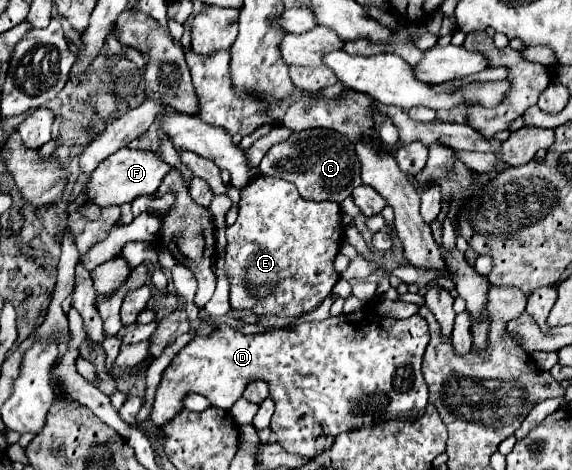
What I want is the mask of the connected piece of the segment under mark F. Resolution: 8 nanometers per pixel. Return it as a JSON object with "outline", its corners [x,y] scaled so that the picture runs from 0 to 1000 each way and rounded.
{"outline":[[[215,315],[191,336],[184,336],[159,370],[149,396],[149,430],[166,434],[173,443],[187,438],[212,438],[219,430],[229,430],[240,417],[250,413],[271,413],[281,383],[299,357],[267,323],[250,323],[250,319],[233,319],[233,315]]]}

